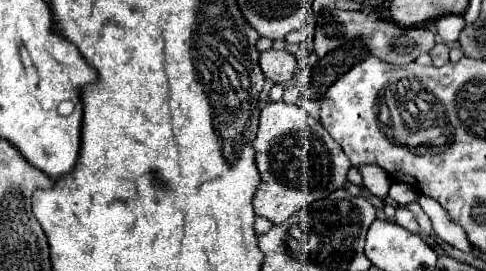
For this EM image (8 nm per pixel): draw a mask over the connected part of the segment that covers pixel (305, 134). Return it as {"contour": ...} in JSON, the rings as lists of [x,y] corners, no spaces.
{"contour":[[[284,102],[268,104],[260,112],[254,150],[256,168],[262,176],[262,184],[256,188],[252,200],[254,212],[256,216],[268,218],[274,224],[288,220],[306,204],[342,190],[348,182],[350,164],[342,148],[328,136],[328,132],[316,118],[306,114],[298,106]]]}

